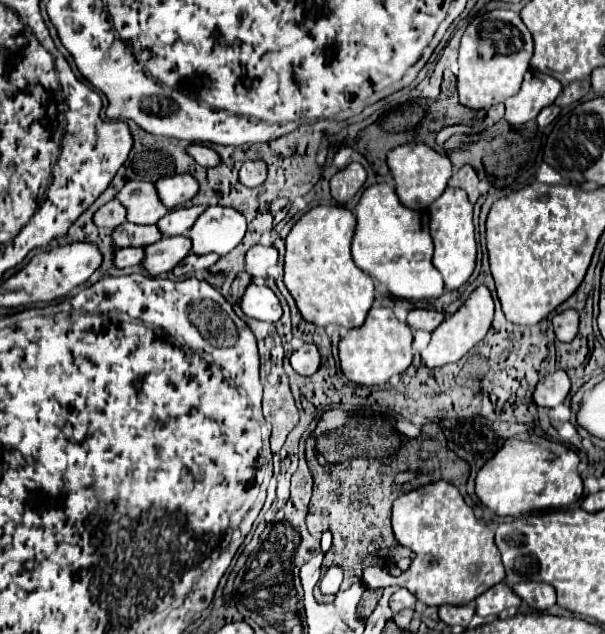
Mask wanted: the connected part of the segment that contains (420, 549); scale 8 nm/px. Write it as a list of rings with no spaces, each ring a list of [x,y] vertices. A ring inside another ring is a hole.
[[[448,481],[428,483],[400,495],[392,507],[392,529],[396,539],[416,553],[416,559],[400,577],[392,576],[385,567],[366,567],[362,582],[368,588],[406,587],[422,603],[440,607],[474,601],[492,585],[504,581],[504,565],[494,543],[494,531],[476,521],[472,507]]]

